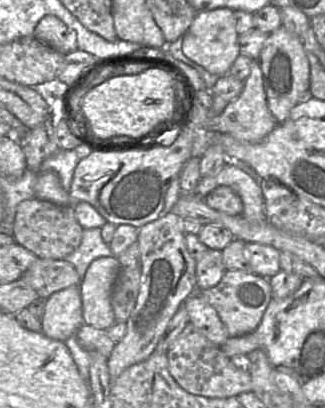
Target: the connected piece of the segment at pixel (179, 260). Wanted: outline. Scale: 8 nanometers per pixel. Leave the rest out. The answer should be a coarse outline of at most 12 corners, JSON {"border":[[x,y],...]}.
{"border":[[183,221],[139,228],[140,291],[110,382],[153,353],[197,288]]}

